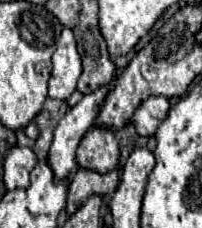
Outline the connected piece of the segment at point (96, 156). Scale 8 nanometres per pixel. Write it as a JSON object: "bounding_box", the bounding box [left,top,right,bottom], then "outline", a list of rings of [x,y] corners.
{"bounding_box":[78,128,120,174],"outline":[[[90,128],[78,146],[78,166],[106,174],[118,170],[120,146],[108,128]]]}

